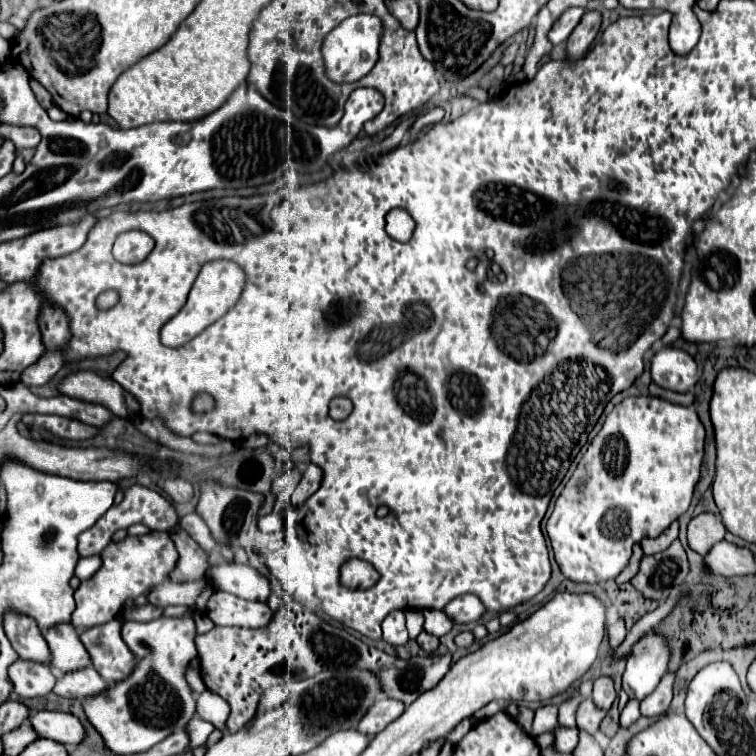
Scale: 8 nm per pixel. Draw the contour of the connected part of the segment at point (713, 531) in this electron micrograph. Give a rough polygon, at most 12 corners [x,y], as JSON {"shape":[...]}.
{"shape":[[700,513],[688,525],[688,545],[706,555],[724,539],[716,513]]}

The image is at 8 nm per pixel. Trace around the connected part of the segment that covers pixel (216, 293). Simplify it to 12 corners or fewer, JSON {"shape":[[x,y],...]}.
{"shape":[[206,263],[186,305],[160,329],[180,347],[240,297],[244,271]]}

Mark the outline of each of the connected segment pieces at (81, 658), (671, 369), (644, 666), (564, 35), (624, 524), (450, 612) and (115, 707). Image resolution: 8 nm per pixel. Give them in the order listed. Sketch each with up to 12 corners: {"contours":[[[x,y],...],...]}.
{"contours":[[[76,627],[44,633],[52,665],[72,673],[90,665]],[[662,347],[652,359],[652,381],[686,393],[698,365],[686,351]],[[644,633],[626,661],[622,685],[642,701],[668,671],[664,633]],[[582,7],[566,9],[548,39],[558,45],[570,37],[584,15]],[[620,401],[546,523],[562,575],[618,577],[690,507],[694,407]],[[472,593],[450,601],[444,613],[454,623],[478,621],[482,601]],[[192,614],[124,625],[132,675],[84,701],[118,755],[184,729]]]}

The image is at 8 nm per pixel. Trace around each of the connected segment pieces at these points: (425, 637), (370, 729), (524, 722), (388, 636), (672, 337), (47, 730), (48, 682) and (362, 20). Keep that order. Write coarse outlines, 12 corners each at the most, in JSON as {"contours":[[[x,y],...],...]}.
{"contours":[[[422,631],[416,637],[424,651],[438,649],[438,637]],[[382,697],[358,729],[370,737],[402,715],[402,701]],[[520,705],[517,723],[532,735],[534,711]],[[392,611],[382,621],[384,641],[408,643],[404,611]],[[674,317],[662,339],[670,345],[680,337],[680,319]],[[36,711],[28,717],[40,739],[76,745],[82,723],[70,713]],[[16,661],[8,669],[22,699],[44,697],[56,679],[50,665]],[[352,15],[322,43],[326,77],[362,79],[378,59],[374,15]]]}

